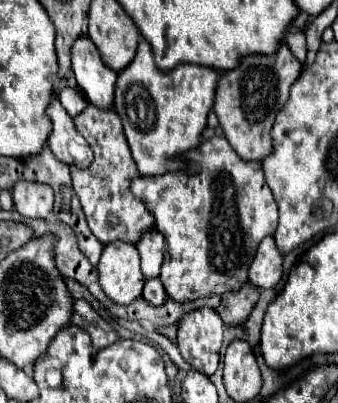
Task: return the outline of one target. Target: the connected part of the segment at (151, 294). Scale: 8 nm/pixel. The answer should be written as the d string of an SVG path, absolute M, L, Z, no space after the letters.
M158 277L148 279L144 285L144 291L142 291L142 297L152 305L162 305L166 301L166 291L164 291L162 281Z

